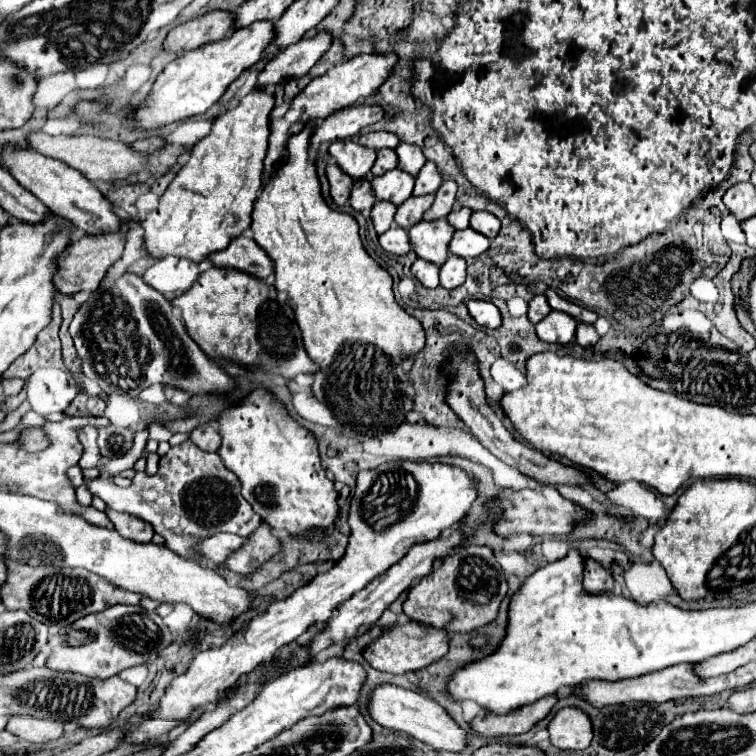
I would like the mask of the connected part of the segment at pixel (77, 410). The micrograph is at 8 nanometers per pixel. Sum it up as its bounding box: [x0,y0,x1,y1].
[66,392,104,416]

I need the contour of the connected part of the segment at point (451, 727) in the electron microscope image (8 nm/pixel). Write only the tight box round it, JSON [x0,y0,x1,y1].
[370,684,468,754]

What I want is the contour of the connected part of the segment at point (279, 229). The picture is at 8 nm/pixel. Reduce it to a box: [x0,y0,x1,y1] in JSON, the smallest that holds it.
[252,124,424,436]

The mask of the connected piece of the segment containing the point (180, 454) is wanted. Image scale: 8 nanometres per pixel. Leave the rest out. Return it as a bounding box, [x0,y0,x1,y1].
[86,440,262,560]

